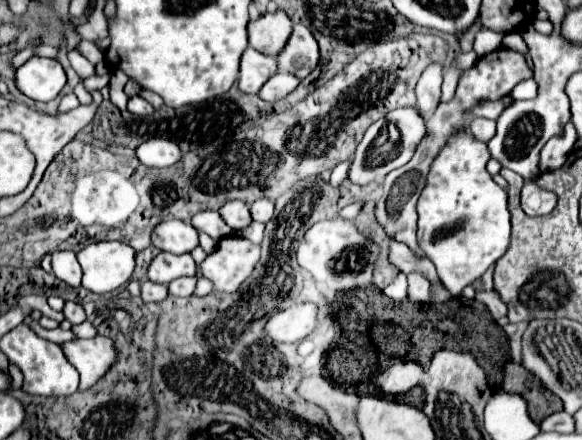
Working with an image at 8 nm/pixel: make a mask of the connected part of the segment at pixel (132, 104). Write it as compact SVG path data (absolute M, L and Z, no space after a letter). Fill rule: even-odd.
M132 96L132 98L128 100L128 110L130 110L130 112L134 112L134 114L138 114L138 116L154 114L152 104L148 104L148 102L146 102L144 98L140 98L140 96Z

